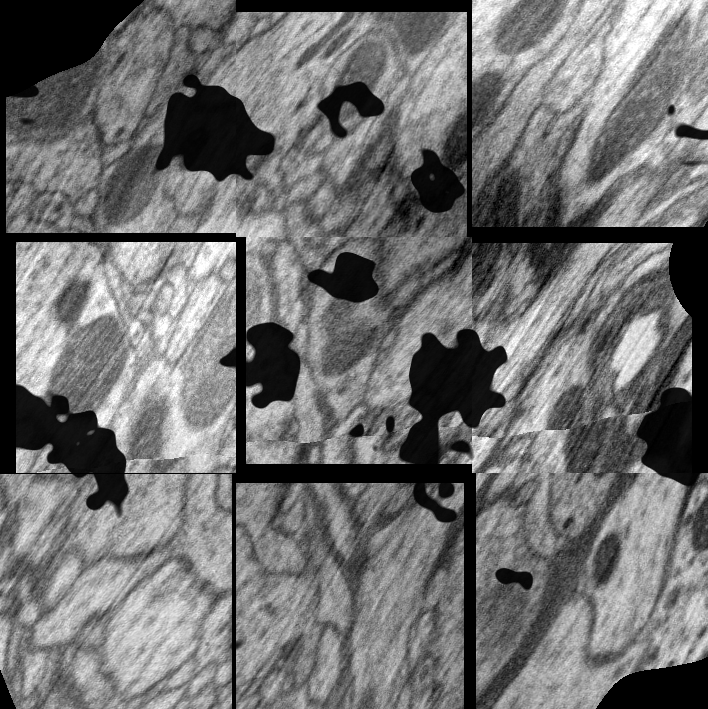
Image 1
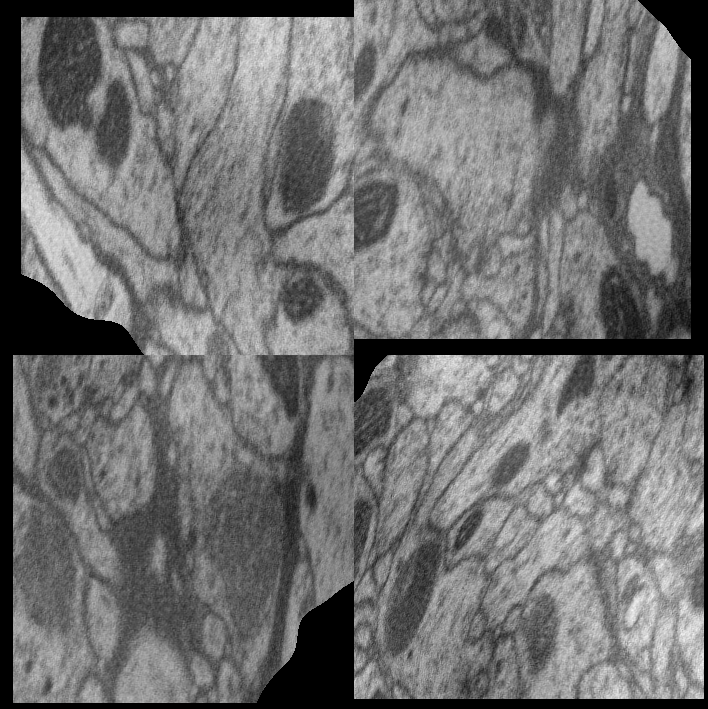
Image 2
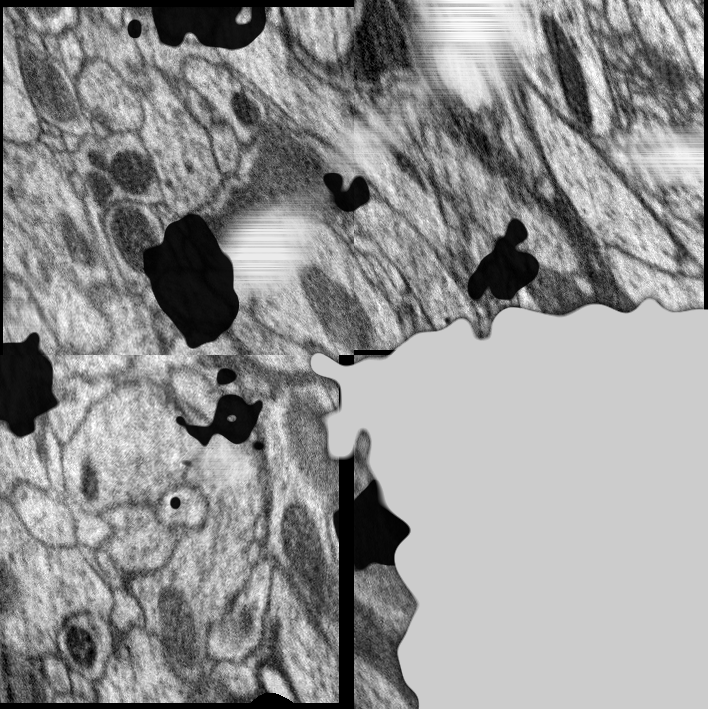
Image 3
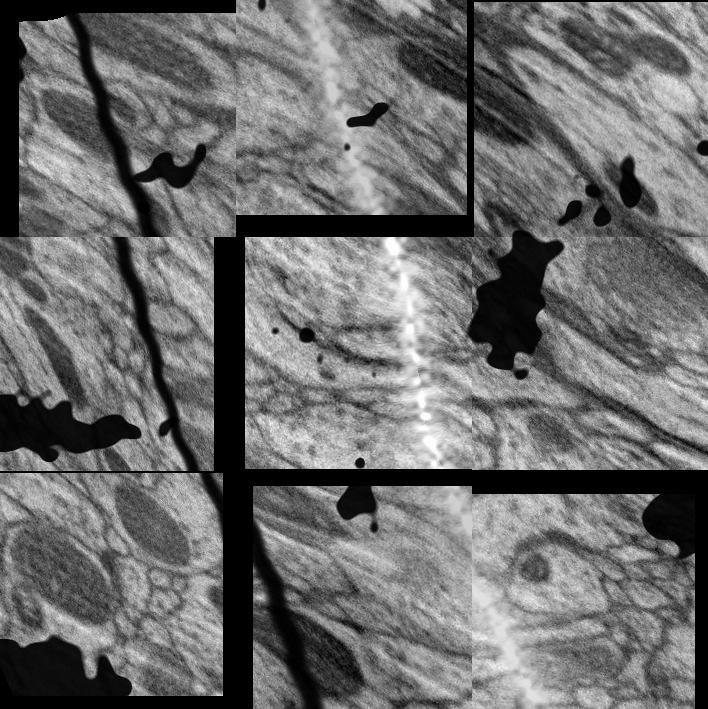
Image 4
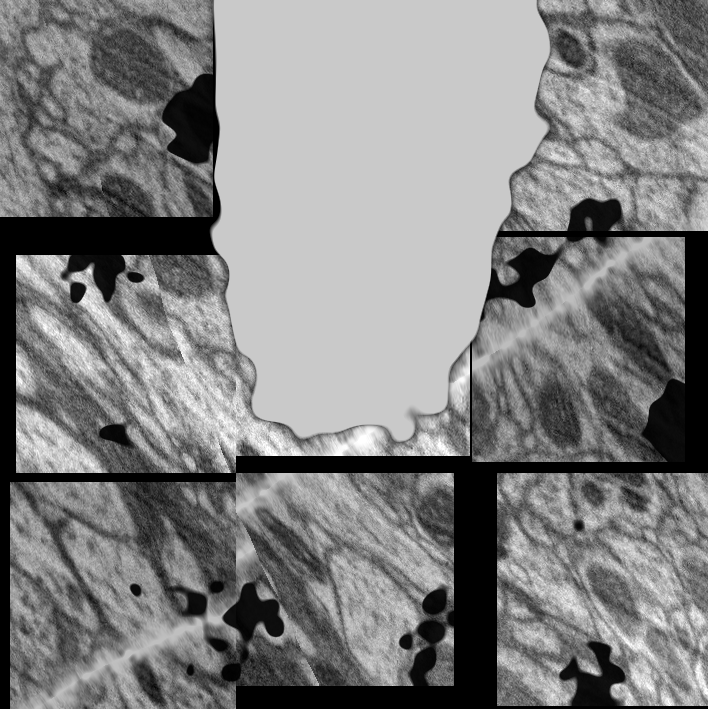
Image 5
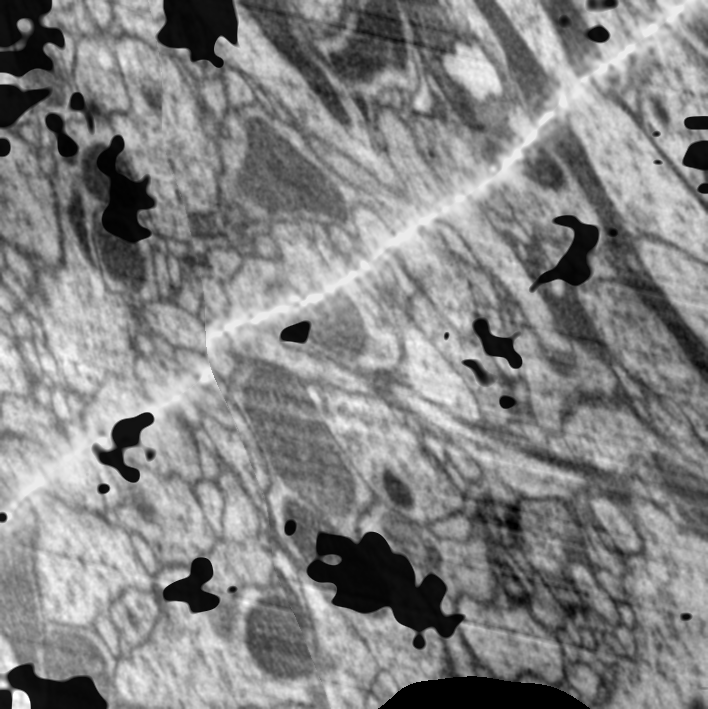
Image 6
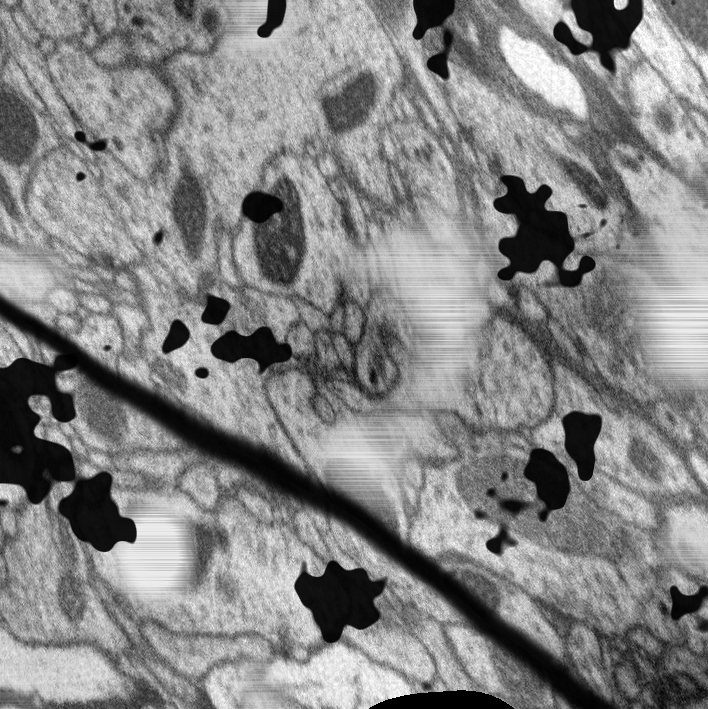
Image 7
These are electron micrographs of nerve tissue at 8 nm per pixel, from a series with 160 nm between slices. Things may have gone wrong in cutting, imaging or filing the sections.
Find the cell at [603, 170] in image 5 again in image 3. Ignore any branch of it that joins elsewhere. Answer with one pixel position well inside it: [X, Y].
[47, 519]

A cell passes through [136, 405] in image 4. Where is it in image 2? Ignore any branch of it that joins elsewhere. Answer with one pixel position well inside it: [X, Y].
[518, 531]

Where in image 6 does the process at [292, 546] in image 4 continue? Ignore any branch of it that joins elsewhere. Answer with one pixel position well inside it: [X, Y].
[232, 446]

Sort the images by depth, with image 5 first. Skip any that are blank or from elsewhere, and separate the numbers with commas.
5, 3, 6, 1, 4, 2, 7

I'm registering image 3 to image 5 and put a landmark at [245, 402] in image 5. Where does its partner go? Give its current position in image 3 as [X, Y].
[452, 276]

